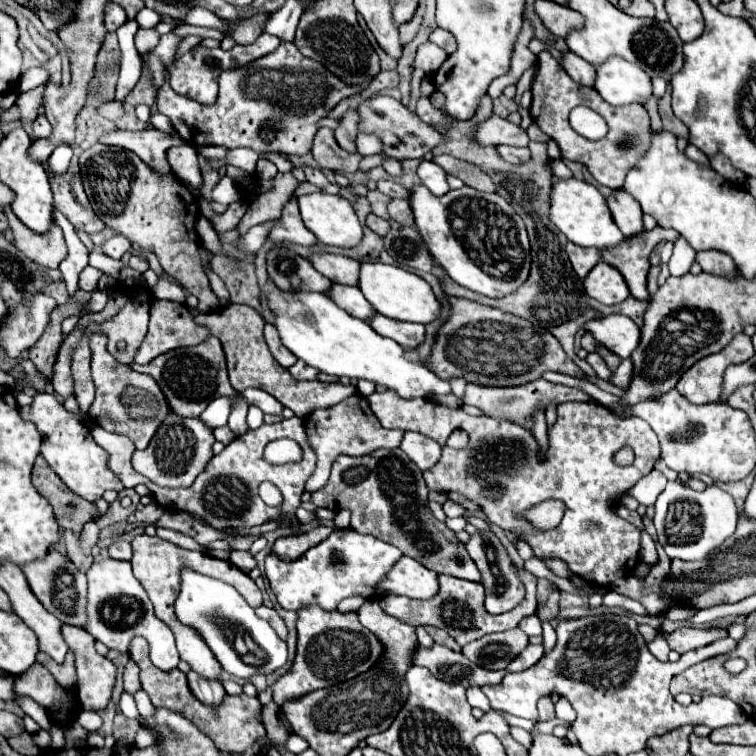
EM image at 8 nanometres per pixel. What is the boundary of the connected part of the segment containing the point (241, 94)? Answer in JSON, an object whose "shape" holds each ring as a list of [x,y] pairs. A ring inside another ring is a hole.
{"shape":[[[281,43],[273,53],[267,53],[267,55],[263,55],[263,57],[259,57],[259,59],[255,59],[255,61],[243,65],[243,67],[233,67],[233,69],[221,71],[221,75],[219,75],[219,97],[217,97],[217,101],[215,101],[213,105],[199,105],[197,101],[175,93],[175,91],[167,85],[167,75],[165,75],[163,87],[157,91],[157,109],[159,109],[159,113],[163,113],[163,115],[167,115],[167,117],[171,119],[171,123],[173,123],[173,127],[175,127],[175,133],[177,133],[185,143],[191,143],[191,145],[195,145],[195,147],[203,147],[203,145],[223,145],[223,147],[229,147],[229,149],[233,149],[233,147],[251,147],[251,149],[255,149],[255,151],[261,153],[261,155],[263,155],[265,151],[281,151],[281,153],[285,153],[285,155],[299,155],[299,157],[301,157],[301,155],[305,155],[305,153],[311,151],[311,143],[313,143],[313,137],[315,137],[315,133],[317,133],[317,121],[323,119],[323,117],[327,117],[327,113],[329,113],[341,99],[345,99],[345,97],[349,97],[349,95],[353,95],[353,93],[359,93],[363,87],[367,87],[367,85],[361,85],[361,87],[343,85],[337,77],[331,77],[331,73],[327,73],[327,69],[325,69],[323,65],[317,65],[317,61],[311,61],[311,59],[303,57],[303,55],[299,53],[299,49],[297,49],[293,43]]]}

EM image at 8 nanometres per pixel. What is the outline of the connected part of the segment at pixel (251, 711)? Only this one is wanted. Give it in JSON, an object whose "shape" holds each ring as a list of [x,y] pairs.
{"shape":[[[135,637],[131,641],[129,655],[141,667],[141,687],[151,697],[151,703],[155,707],[167,707],[167,709],[175,709],[177,713],[183,713],[183,717],[187,717],[189,721],[199,725],[199,729],[203,729],[203,733],[207,737],[211,737],[221,751],[241,753],[247,747],[251,747],[259,737],[265,735],[265,727],[255,719],[255,713],[261,711],[257,697],[249,697],[245,693],[241,693],[241,695],[225,695],[221,705],[209,707],[209,705],[203,705],[191,693],[187,677],[185,677],[183,671],[179,671],[179,669],[171,669],[171,671],[155,669],[155,665],[149,661],[149,643],[143,637]]]}

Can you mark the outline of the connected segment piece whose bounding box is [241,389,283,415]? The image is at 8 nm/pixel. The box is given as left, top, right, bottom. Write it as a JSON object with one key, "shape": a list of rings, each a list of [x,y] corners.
{"shape":[[[245,389],[241,395],[249,405],[259,407],[263,413],[281,415],[281,411],[283,411],[283,405],[279,405],[279,401],[275,397],[271,397],[269,393],[265,393],[261,389]]]}

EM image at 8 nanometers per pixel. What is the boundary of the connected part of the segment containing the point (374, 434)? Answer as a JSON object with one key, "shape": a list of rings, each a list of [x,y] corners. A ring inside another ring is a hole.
{"shape":[[[359,393],[343,399],[341,403],[333,405],[333,407],[317,409],[315,413],[307,415],[307,419],[303,419],[303,423],[305,423],[305,433],[307,433],[309,447],[317,455],[317,467],[305,483],[305,491],[309,491],[309,493],[313,493],[315,489],[321,489],[327,483],[331,463],[335,461],[335,457],[339,457],[339,455],[361,457],[361,455],[367,455],[367,453],[372,453],[380,448],[396,449],[400,446],[401,435],[405,433],[405,431],[383,429],[379,425],[379,421],[373,417],[367,399]],[[381,437],[385,437],[385,439],[381,439]]]}

